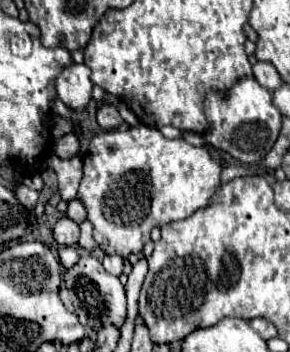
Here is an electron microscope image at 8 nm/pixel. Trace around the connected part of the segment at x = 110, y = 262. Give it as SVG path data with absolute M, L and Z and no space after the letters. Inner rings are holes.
M105 255L105 259L103 259L103 267L105 267L107 273L119 277L119 275L123 273L123 259L121 259L119 255Z

